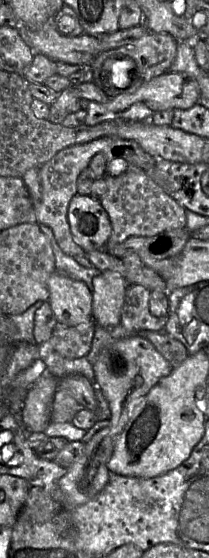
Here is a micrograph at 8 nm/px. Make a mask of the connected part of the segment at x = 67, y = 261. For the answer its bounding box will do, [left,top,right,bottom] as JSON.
[39,224,101,292]

